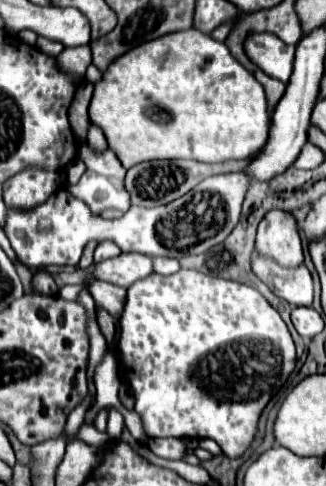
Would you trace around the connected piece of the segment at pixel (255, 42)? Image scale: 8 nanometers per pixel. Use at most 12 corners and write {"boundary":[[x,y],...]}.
{"boundary":[[250,34],[248,58],[268,76],[288,82],[294,46],[276,34]]}

